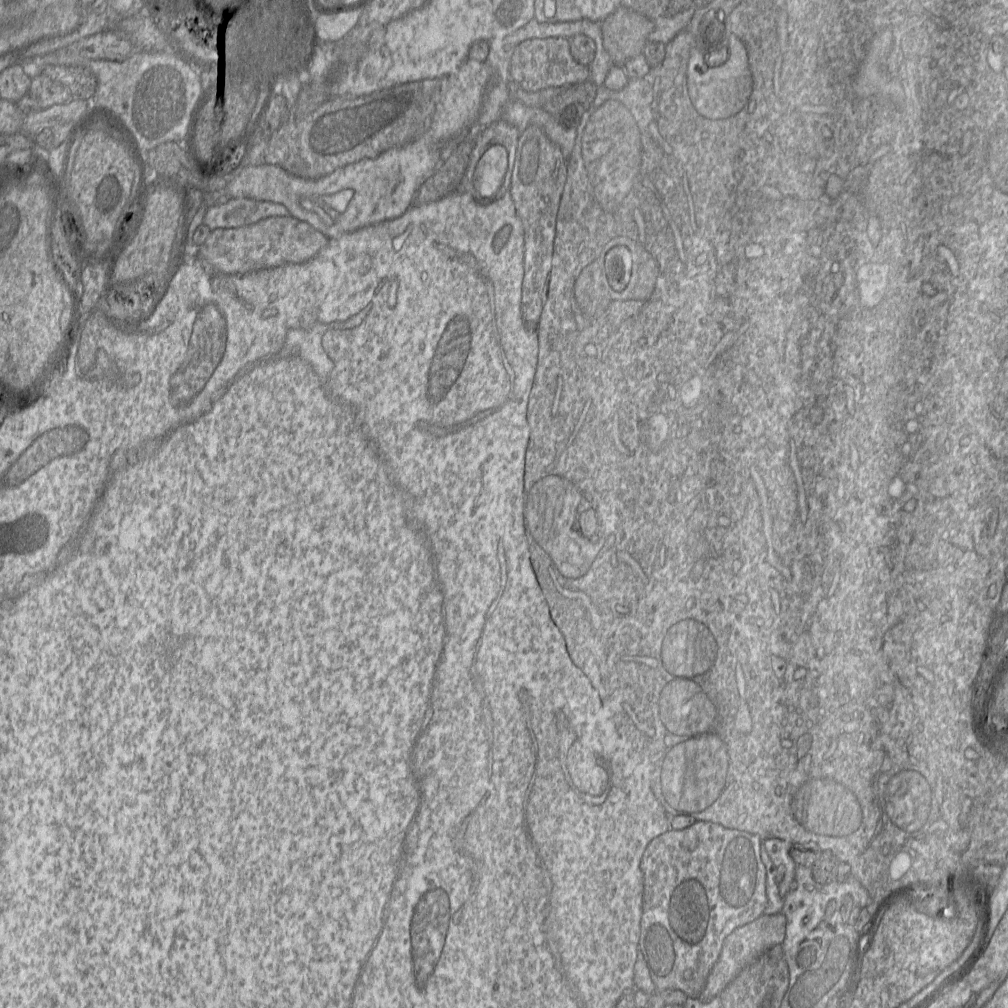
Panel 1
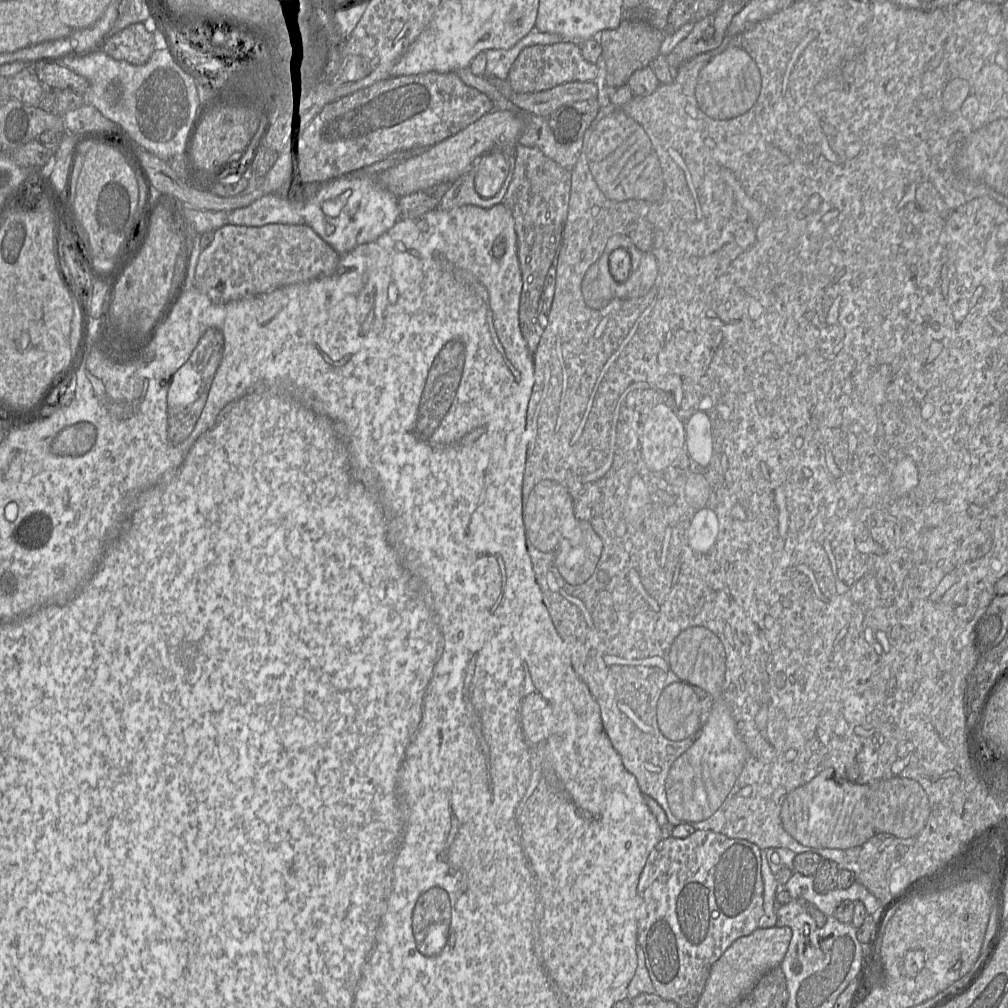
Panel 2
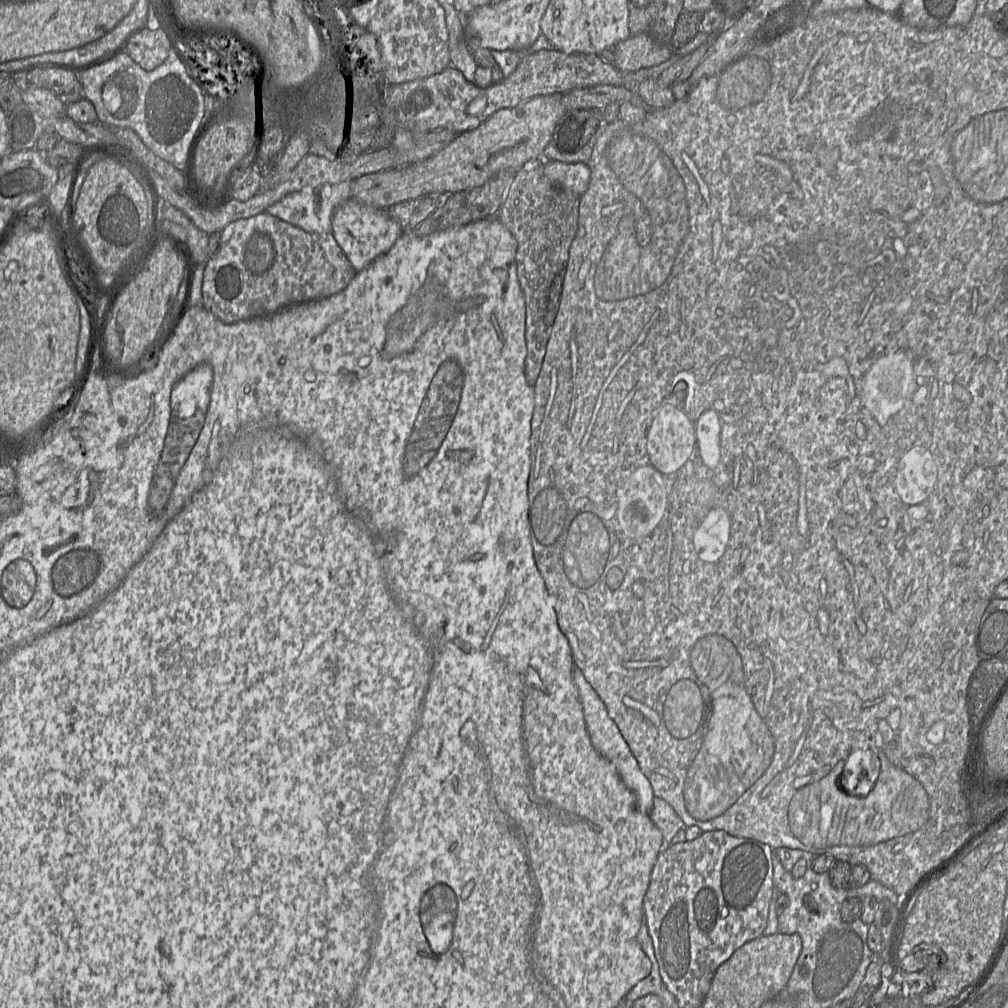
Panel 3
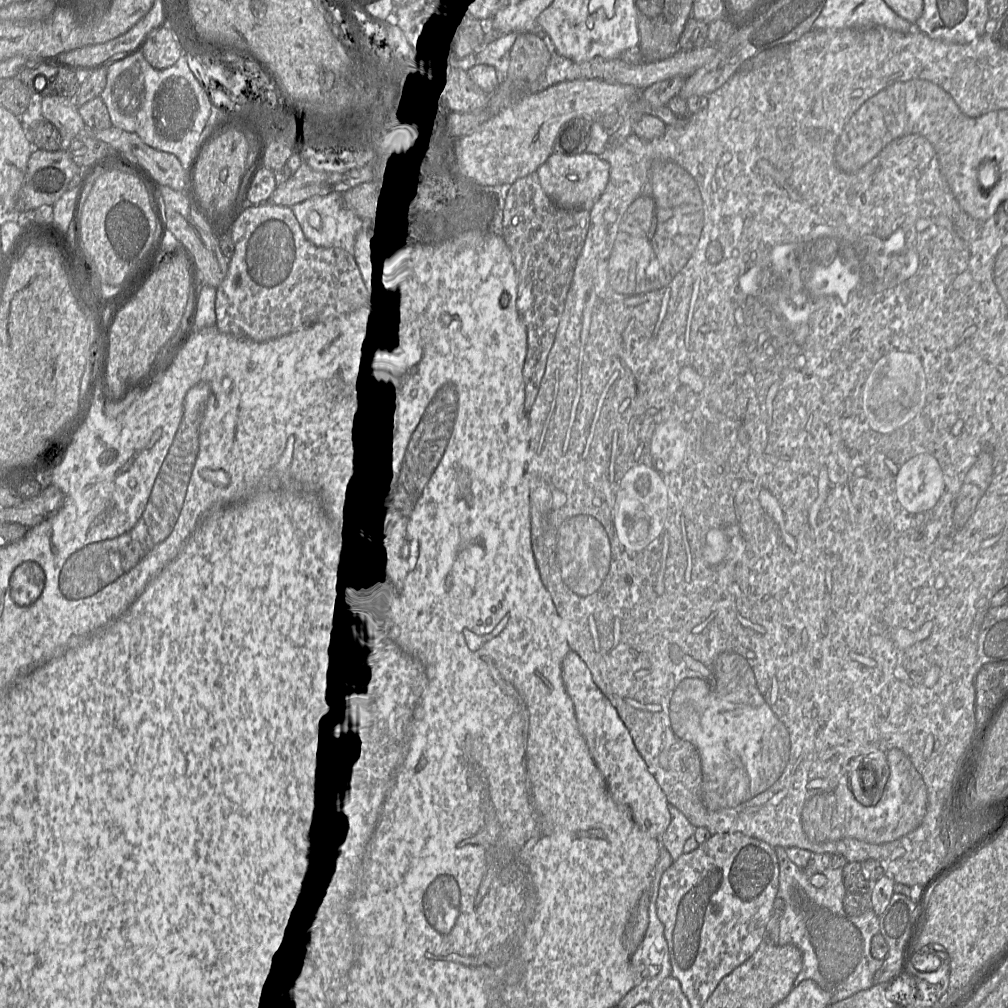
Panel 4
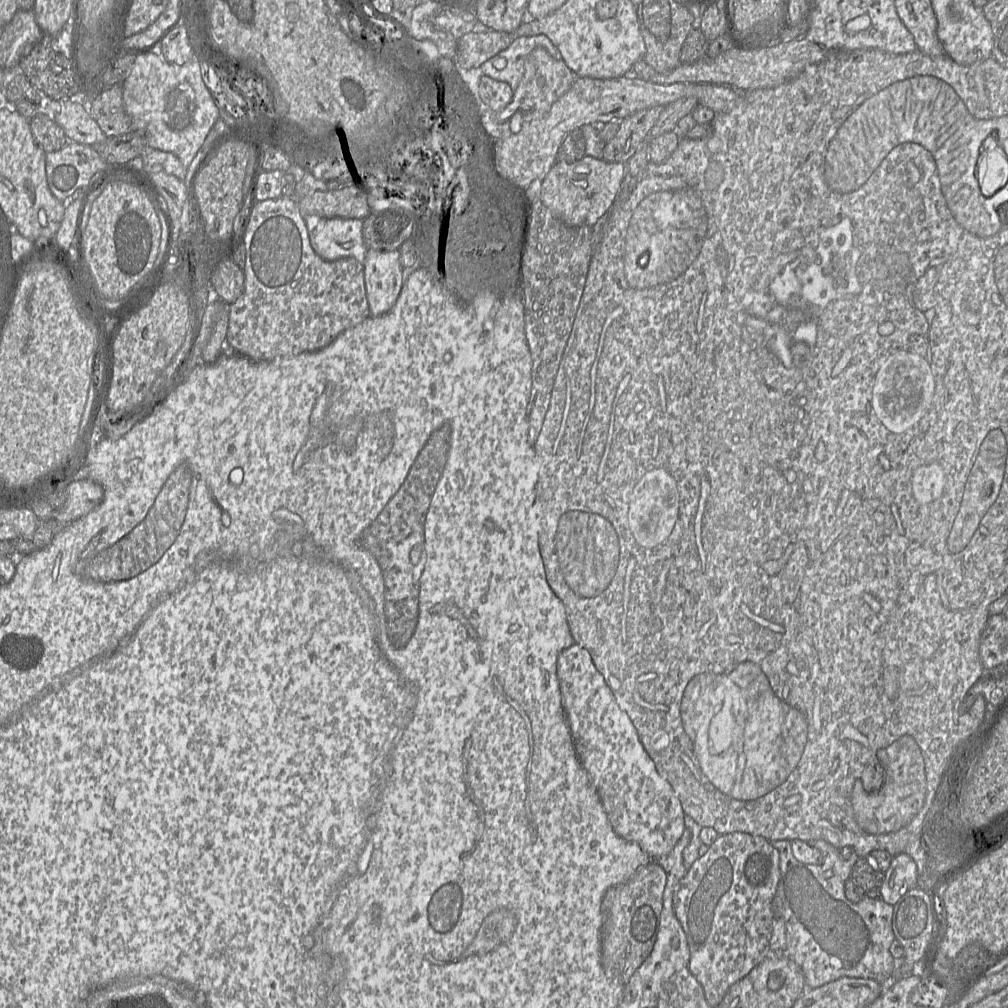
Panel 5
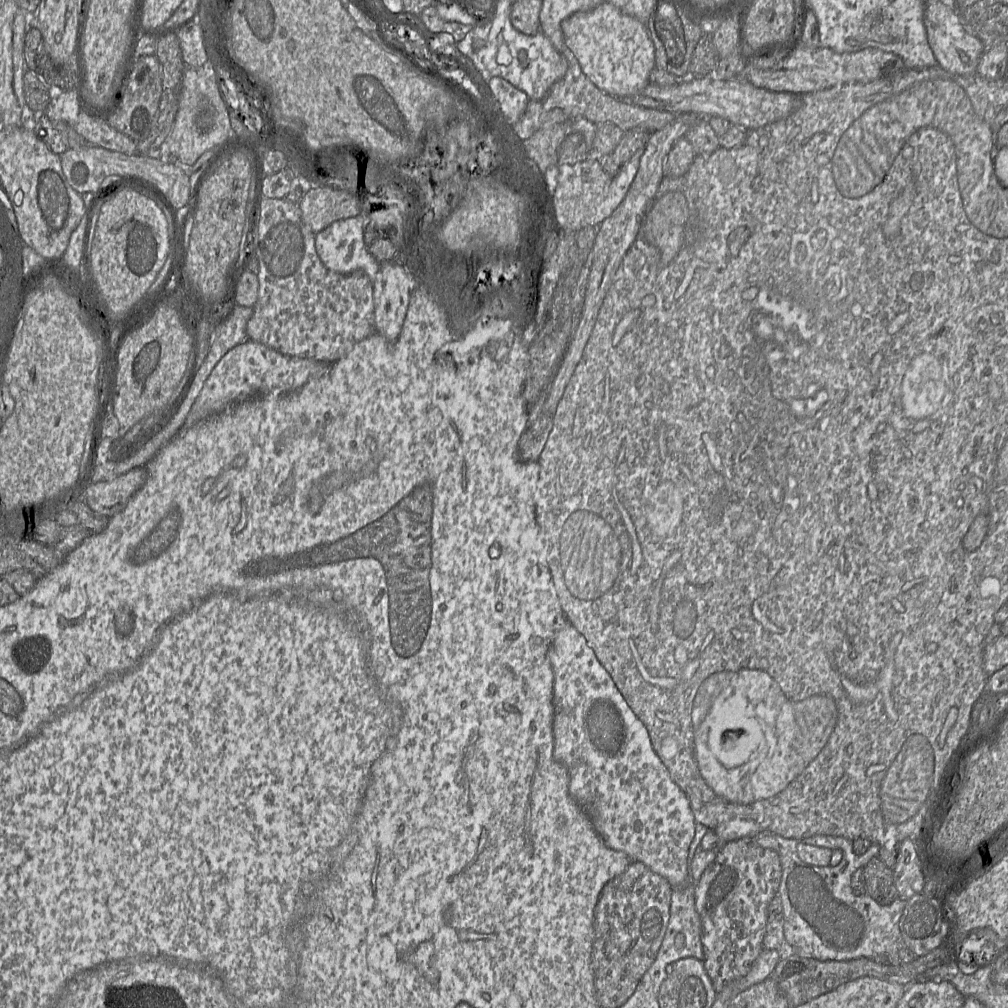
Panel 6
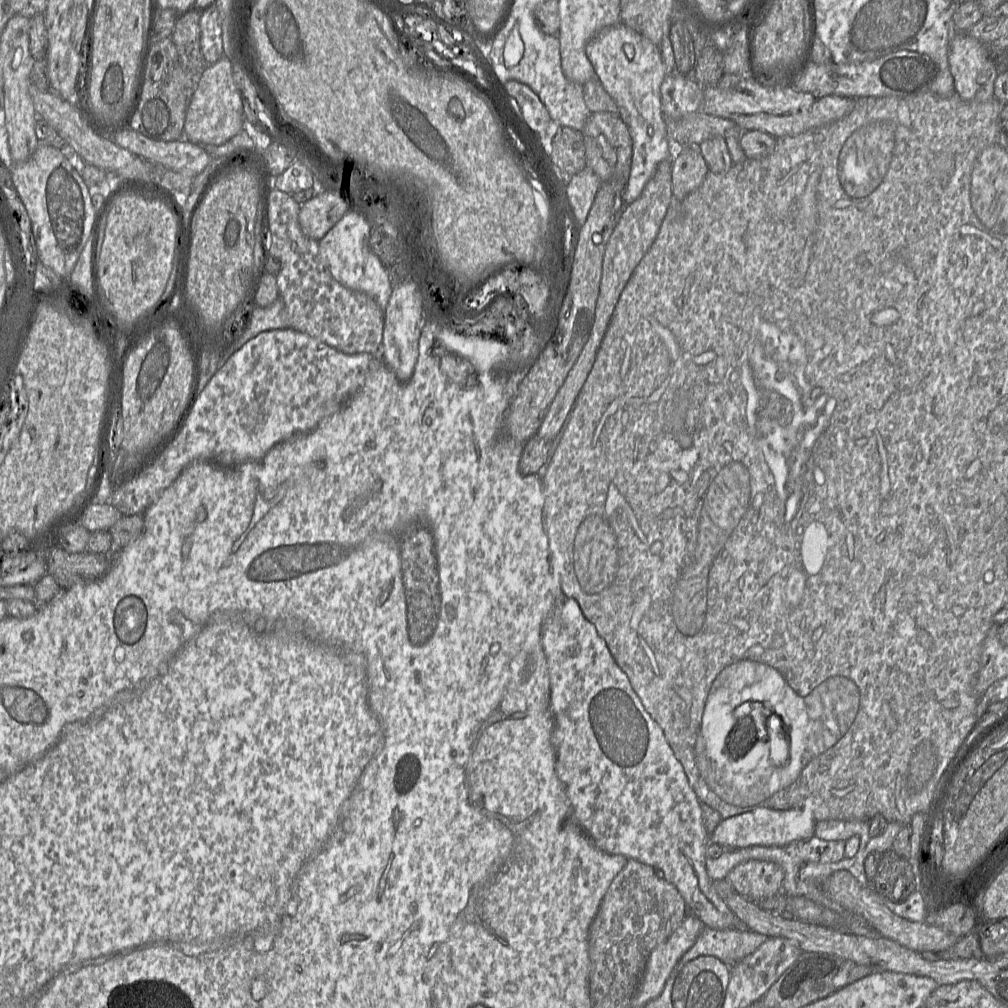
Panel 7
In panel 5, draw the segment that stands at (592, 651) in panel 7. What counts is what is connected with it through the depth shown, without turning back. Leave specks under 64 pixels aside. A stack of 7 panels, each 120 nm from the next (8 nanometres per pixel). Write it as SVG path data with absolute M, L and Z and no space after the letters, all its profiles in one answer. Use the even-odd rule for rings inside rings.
M576 643L563 650L558 655L558 680L566 721L578 757L591 778L614 831L620 837L637 843L652 861L667 856L686 829L684 810L671 785L658 774L632 721L617 704L589 652Z

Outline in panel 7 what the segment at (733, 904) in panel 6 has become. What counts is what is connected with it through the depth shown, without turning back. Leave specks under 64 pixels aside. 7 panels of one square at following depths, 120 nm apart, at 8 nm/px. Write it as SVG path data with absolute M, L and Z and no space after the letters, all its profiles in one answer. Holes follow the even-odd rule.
M749 860L734 867L724 880L739 895L759 903L781 891L783 877L783 870L778 864Z

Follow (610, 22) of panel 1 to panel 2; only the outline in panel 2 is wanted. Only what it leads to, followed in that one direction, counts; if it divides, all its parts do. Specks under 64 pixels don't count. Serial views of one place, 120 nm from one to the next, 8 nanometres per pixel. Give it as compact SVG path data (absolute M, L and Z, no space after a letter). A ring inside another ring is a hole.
M624 19L617 28L601 31L602 57L606 66L606 84L604 89L598 90L597 101L600 108L611 104L611 97L615 91L626 85L636 70L649 66L660 54L660 46L664 37L663 31L644 22Z

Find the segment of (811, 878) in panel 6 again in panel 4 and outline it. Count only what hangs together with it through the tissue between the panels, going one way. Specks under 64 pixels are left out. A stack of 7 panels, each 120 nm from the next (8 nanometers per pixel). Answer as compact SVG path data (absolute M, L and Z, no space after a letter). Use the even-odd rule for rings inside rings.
M779 846L775 848L779 863L779 888L777 897L784 901L784 912L780 922L779 945L794 945L798 947L803 956L803 967L795 981L797 986L801 981L814 980L819 987L831 995L831 1003L843 1000L853 994L868 989L874 985L874 975L882 966L883 960L876 957L871 947L874 935L880 932L880 919L872 909L859 915L849 915L843 907L846 887L843 881L842 868L829 867L830 854L819 854L821 862L815 862L814 866L800 868L788 857L786 849ZM816 873L826 876L826 883L822 887L812 885L810 878Z

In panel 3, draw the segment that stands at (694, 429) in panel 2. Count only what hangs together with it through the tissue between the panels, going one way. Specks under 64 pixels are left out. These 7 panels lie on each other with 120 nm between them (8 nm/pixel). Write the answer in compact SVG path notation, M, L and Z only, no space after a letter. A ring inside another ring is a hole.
M705 412L695 424L695 445L701 452L704 463L716 467L720 458L719 417L714 412Z

